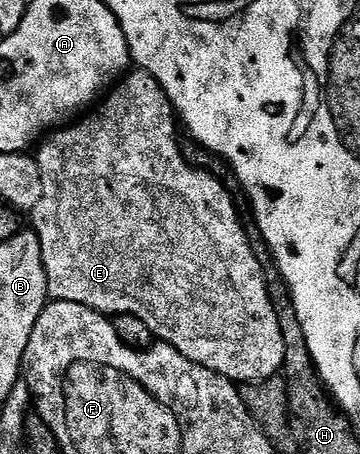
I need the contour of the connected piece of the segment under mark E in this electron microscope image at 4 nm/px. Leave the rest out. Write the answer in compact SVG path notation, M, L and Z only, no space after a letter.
M129 72L103 98L105 101L99 102L101 105L97 113L89 112L87 116L80 119L85 119L85 121L77 120L67 127L57 128L51 135L43 138L42 144L39 146L39 148L41 147L40 153L35 154L42 175L42 199L38 199L38 207L30 210L30 217L32 217L30 229L31 232L38 235L42 247L42 263L46 267L48 296L53 301L82 303L82 307L90 307L105 315L117 313L138 315L138 319L142 319L142 323L146 323L146 327L150 327L153 338L157 342L174 347L186 359L190 359L231 381L247 383L275 377L283 370L284 356L286 355L282 327L278 323L274 303L268 294L269 278L264 278L264 269L260 266L260 261L256 258L251 243L248 242L248 233L240 226L236 205L232 202L231 195L228 194L229 186L216 178L213 173L208 172L207 169L190 163L185 154L185 158L180 154L180 145L176 142L178 118L166 91L149 73L135 72Z

